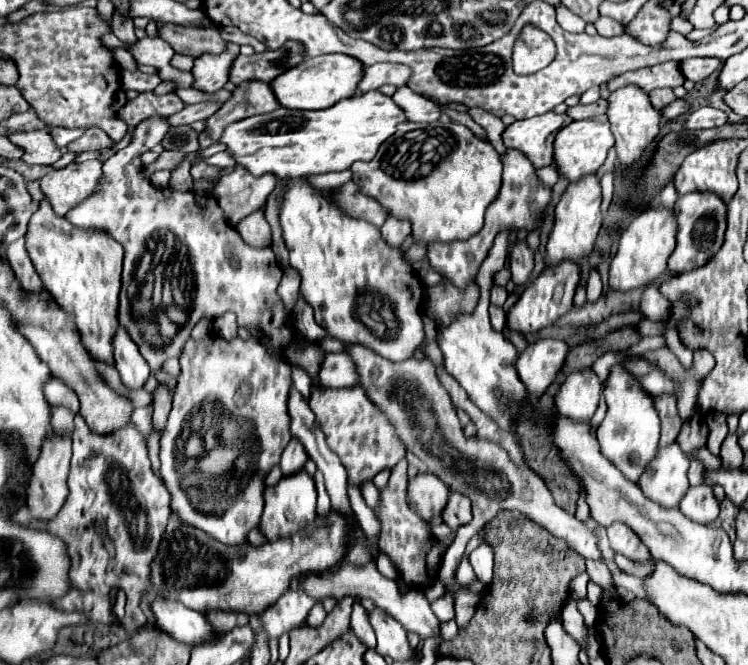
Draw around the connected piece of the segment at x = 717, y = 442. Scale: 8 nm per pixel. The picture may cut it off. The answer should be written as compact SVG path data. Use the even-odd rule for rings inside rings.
M714 412L707 417L707 424L710 426L707 440L708 449L714 454L720 455L720 448L723 440L728 434L726 415L721 412Z

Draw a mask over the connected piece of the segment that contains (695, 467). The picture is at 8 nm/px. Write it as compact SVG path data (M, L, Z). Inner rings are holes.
M691 462L691 468L689 468L689 482L691 482L691 486L699 486L701 482L703 482L703 466L699 464L699 462Z

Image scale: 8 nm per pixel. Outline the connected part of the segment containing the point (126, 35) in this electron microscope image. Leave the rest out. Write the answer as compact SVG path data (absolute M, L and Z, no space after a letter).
M115 12L112 14L112 32L127 46L133 46L137 42L137 37L133 28L133 20L125 15Z

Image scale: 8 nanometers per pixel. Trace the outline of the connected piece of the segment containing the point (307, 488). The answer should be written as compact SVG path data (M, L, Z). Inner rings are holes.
M301 470L291 476L283 476L273 488L265 488L265 508L261 516L261 532L267 536L267 540L277 540L285 538L291 534L293 526L305 526L307 522L313 522L317 518L315 512L315 502L317 502L317 490L313 478ZM281 496L281 500L279 500Z

